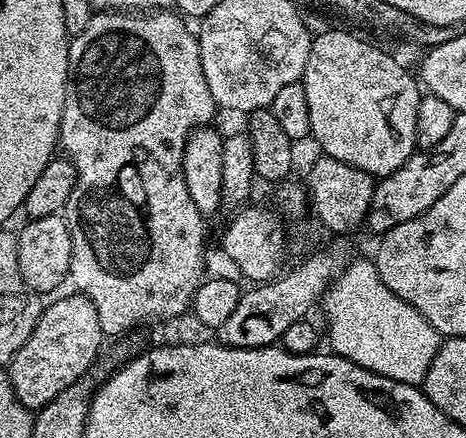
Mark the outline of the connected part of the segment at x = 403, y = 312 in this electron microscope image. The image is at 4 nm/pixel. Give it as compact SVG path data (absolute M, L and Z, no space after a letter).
M369 258L357 259L347 263L346 270L331 283L320 303L330 326L329 350L372 373L418 387L438 352L438 330L415 307L396 297L396 293L384 285Z

